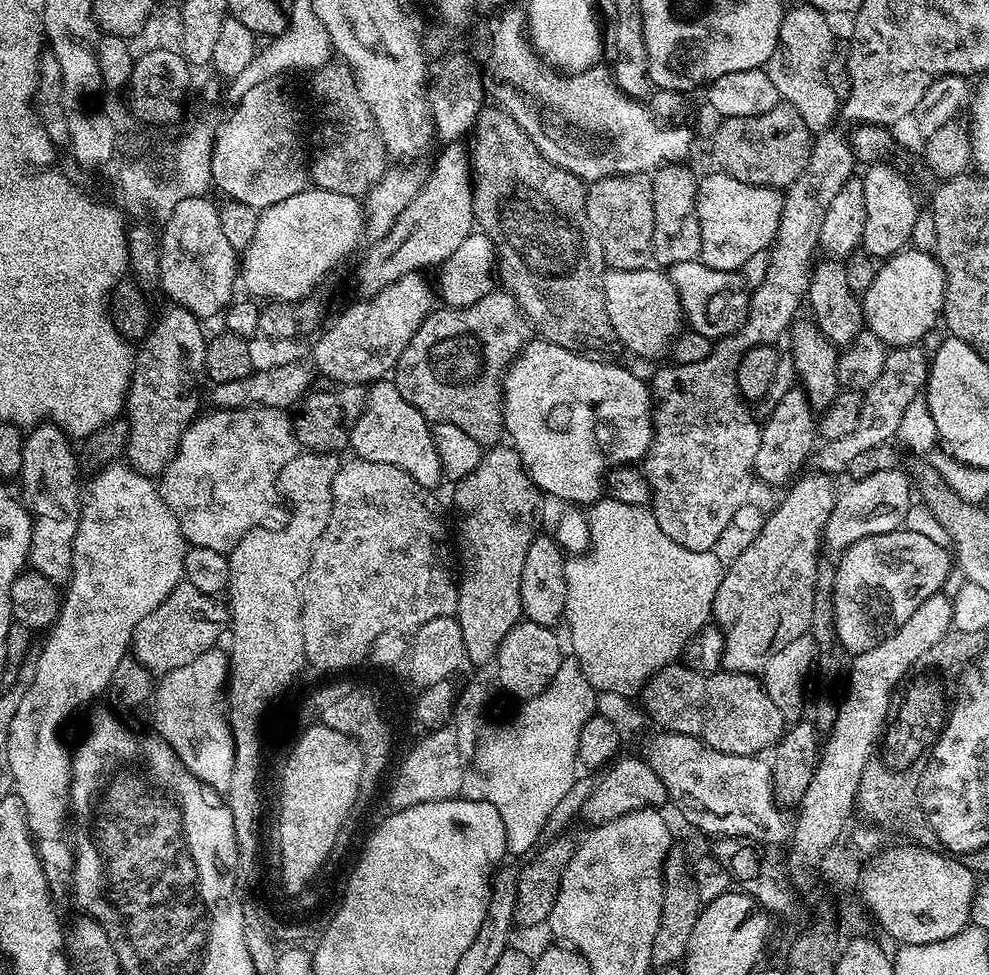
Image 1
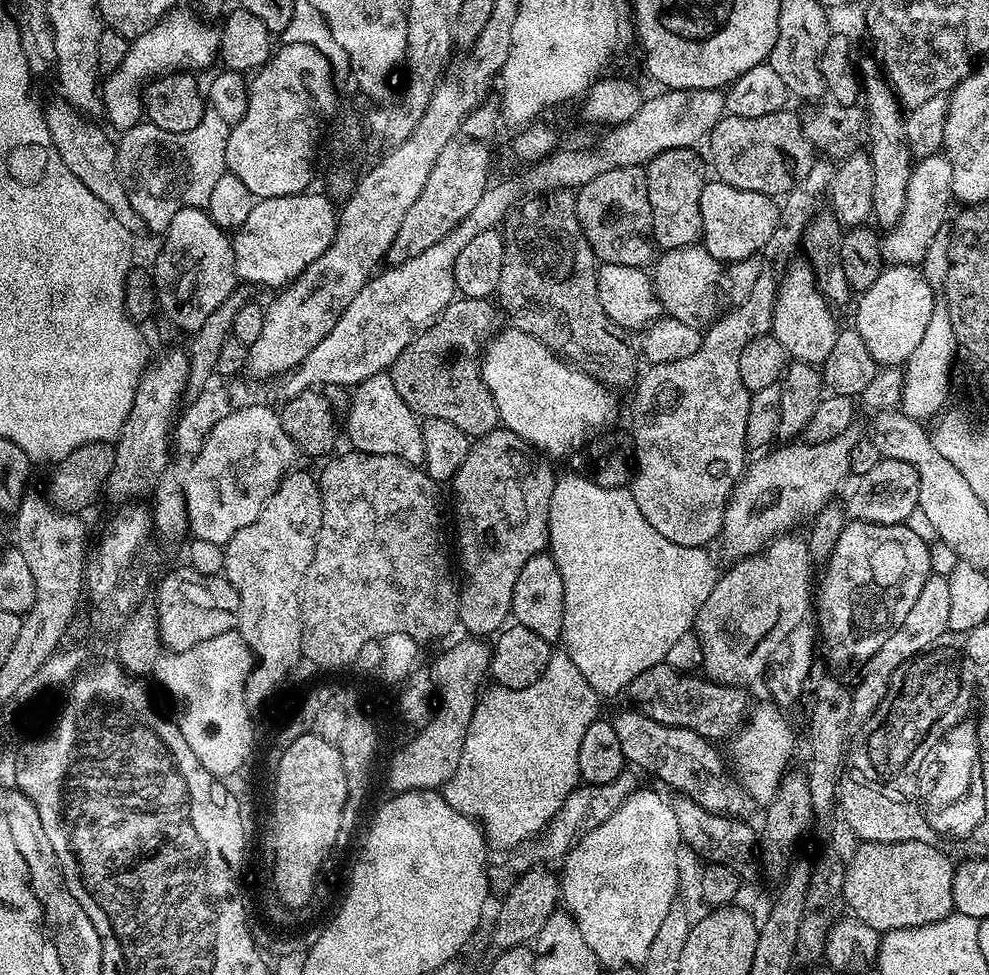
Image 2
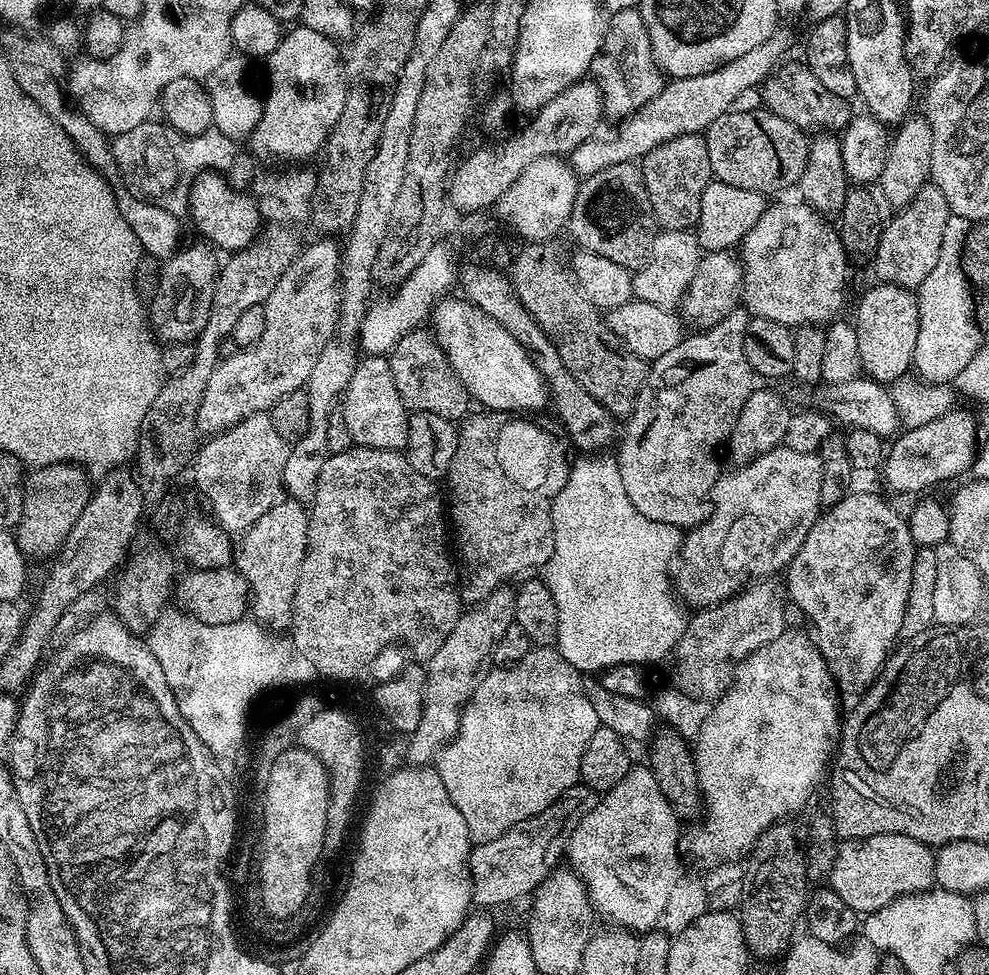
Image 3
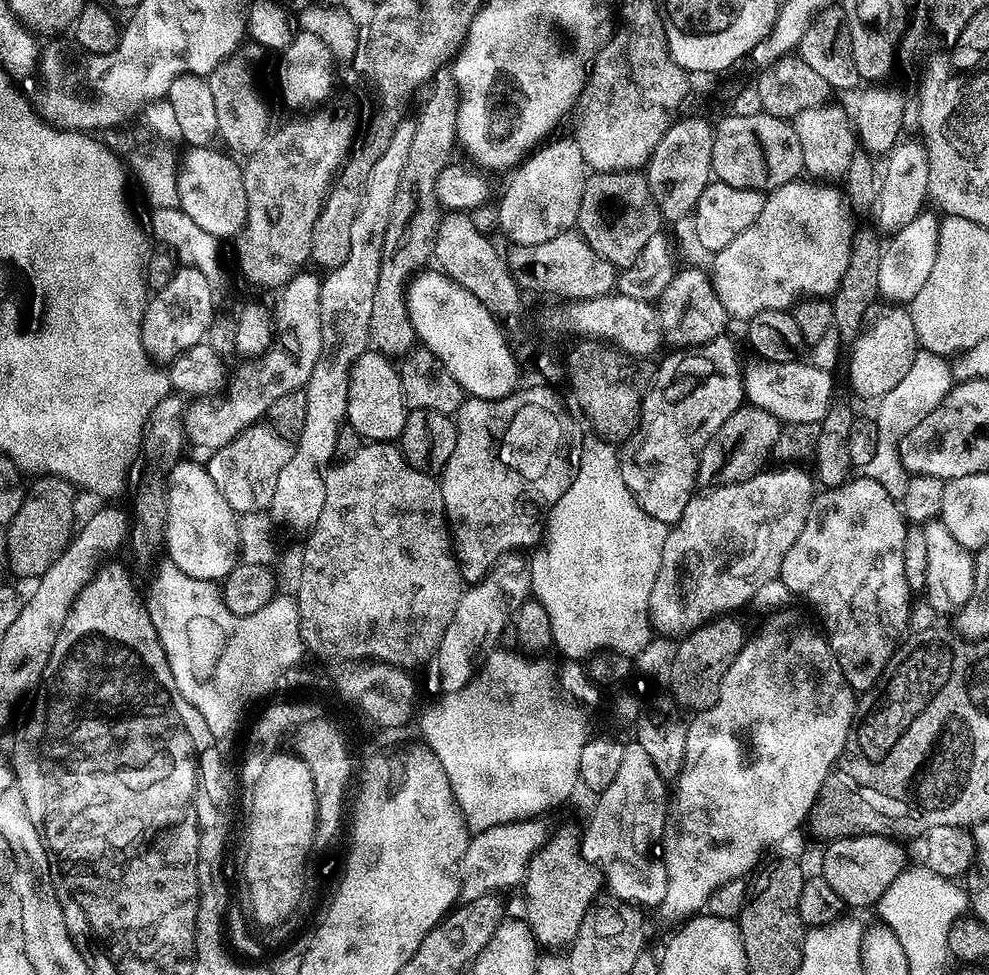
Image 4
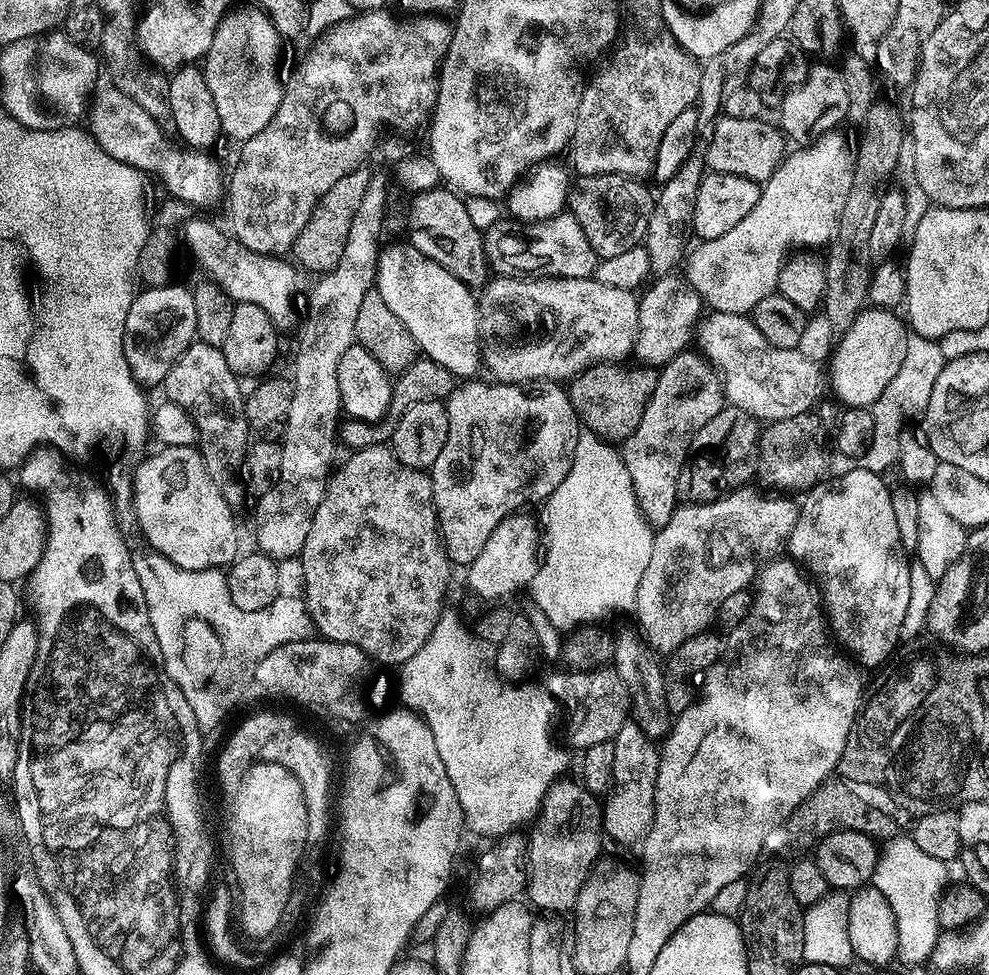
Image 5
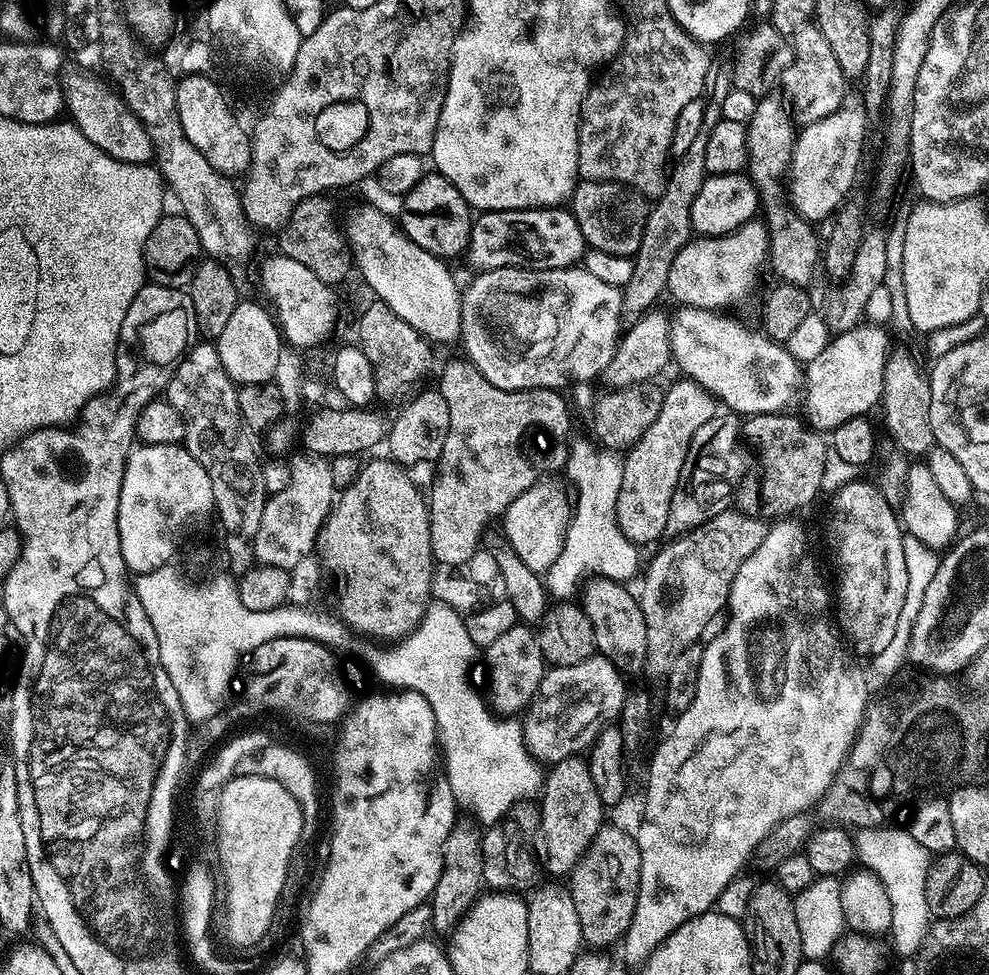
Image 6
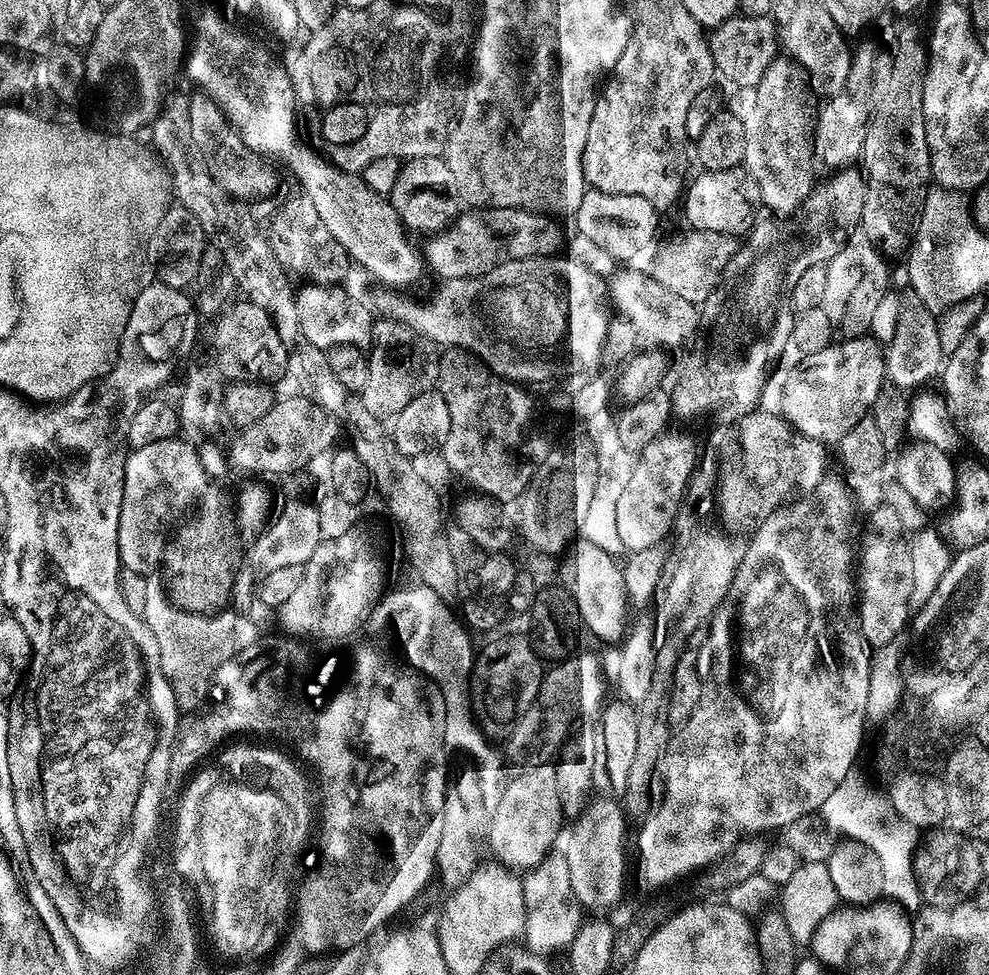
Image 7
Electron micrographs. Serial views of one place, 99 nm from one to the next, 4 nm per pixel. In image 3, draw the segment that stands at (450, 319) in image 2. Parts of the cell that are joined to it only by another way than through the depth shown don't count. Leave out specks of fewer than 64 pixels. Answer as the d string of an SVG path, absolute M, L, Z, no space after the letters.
M431 331L408 332L393 346L390 353L394 361L392 373L398 394L412 412L429 412L453 422L460 422L469 415L470 397L464 383L454 374L442 346Z

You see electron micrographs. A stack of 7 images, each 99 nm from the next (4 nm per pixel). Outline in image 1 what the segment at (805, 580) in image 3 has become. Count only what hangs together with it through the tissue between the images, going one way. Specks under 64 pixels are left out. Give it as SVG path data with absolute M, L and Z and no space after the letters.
M905 530L867 536L845 548L836 564L834 589L836 636L841 649L848 654L874 650L926 598L941 591L953 571L954 560L948 548Z

